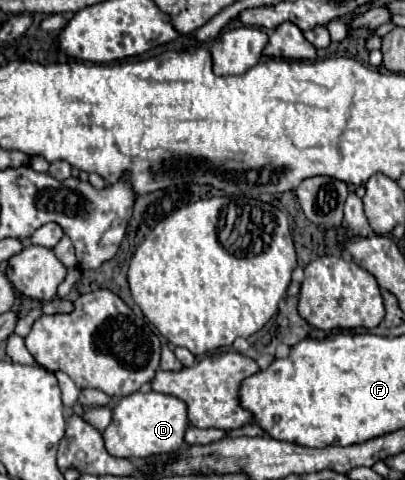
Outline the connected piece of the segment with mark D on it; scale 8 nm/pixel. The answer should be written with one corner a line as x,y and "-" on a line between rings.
136,391
118,401
118,405
112,411
112,421
102,435
106,451
112,457
138,461
178,451
184,445
186,427
188,427
186,405
178,397
154,391

